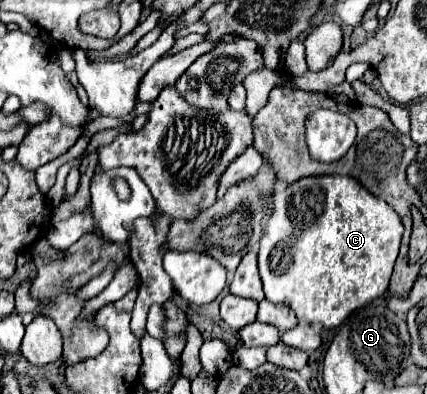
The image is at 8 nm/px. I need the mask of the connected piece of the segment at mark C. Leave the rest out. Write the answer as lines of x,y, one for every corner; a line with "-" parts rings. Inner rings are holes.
349,176
301,178
273,196
273,208
263,228
257,262
265,296
271,302
289,306
303,322
337,328
353,310
387,292
401,236
399,214
385,200
371,196
357,180

